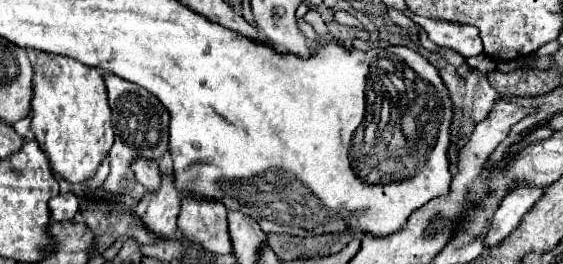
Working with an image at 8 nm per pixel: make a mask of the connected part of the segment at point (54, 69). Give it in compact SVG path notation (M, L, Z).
M38 53L34 67L34 97L32 97L32 131L40 149L48 155L50 167L56 175L60 175L68 183L82 183L96 175L98 165L108 155L114 143L114 131L110 121L110 107L106 85L102 81L100 69L92 69L80 65L80 61L72 61L70 57L52 57L48 53Z

